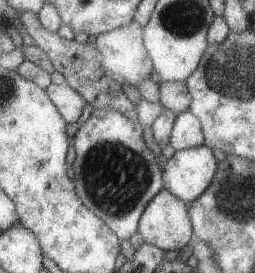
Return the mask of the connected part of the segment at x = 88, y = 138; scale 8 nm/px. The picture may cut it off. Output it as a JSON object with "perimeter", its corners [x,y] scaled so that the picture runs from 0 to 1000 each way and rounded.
{"perimeter":[[[443,396],[365,399],[286,502],[286,689],[318,747],[400,806],[467,879],[537,850],[569,751],[643,689],[635,630],[557,502],[553,454]]]}

